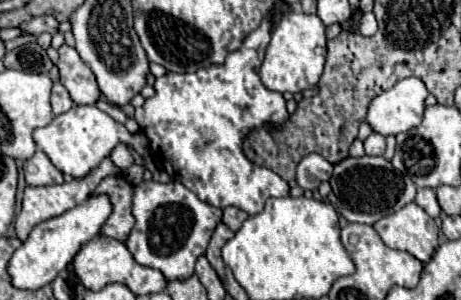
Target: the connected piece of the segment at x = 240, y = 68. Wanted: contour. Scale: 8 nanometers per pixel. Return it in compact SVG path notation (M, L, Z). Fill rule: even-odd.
M269 18L261 22L257 30L253 30L243 46L231 54L227 54L225 64L213 64L209 68L199 68L193 74L173 74L157 78L155 82L155 96L147 98L141 108L135 108L135 120L141 128L141 132L149 140L151 156L157 164L163 166L163 170L183 186L187 186L191 192L199 196L199 200L215 206L215 208L227 208L235 206L245 210L249 216L263 212L267 196L289 196L289 184L277 176L273 170L253 164L243 154L243 138L249 134L249 130L269 126L277 128L289 120L289 112L285 108L285 98L279 92L273 92L263 86L259 80L259 66L265 56L265 48L271 38L271 24ZM199 140L211 140L213 142L203 150L195 150L195 142Z

